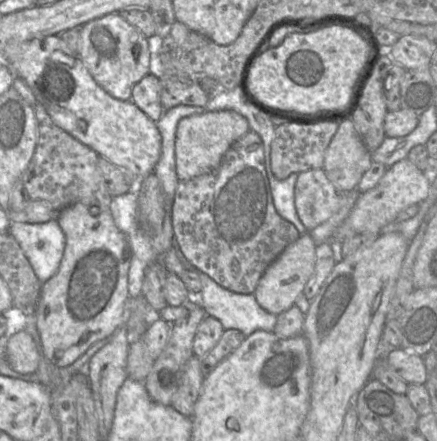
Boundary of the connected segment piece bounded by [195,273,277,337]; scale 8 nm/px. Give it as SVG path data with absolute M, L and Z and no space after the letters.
M199 273L202 289L198 295L198 301L206 312L206 315L218 319L224 330L237 329L246 337L257 330L273 332L277 322L277 315L264 310L256 301L254 294L240 294L230 291L218 285L205 273Z

